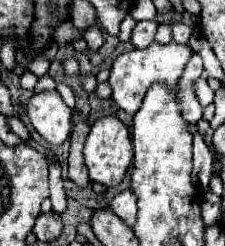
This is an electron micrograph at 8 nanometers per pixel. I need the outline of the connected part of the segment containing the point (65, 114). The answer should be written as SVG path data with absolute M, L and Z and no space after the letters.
M38 92L28 100L26 114L34 130L50 144L62 144L72 130L72 110L64 104L62 96L52 92Z

